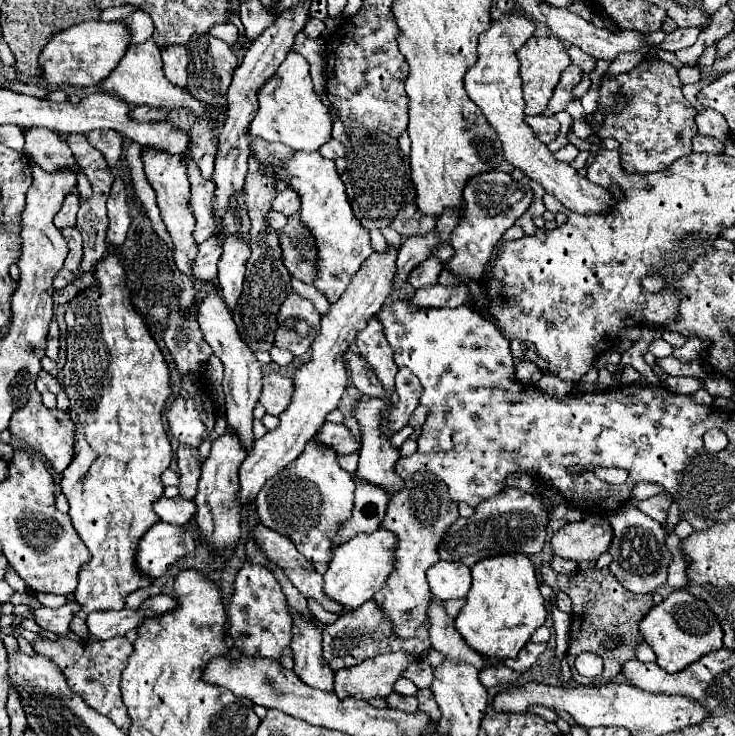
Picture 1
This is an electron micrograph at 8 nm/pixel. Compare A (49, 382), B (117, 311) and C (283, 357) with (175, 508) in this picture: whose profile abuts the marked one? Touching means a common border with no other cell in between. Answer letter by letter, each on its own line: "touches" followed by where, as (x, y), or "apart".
A: apart
B: touches (155, 511)
C: apart

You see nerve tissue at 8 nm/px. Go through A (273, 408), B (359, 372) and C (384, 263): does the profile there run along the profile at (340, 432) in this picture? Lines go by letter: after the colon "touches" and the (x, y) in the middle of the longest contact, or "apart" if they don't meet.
A: apart
B: apart
C: touches (318, 429)

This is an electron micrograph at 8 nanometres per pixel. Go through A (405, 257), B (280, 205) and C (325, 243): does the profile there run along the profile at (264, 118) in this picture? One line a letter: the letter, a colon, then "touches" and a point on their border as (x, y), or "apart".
A: apart
B: apart
C: touches (306, 150)

